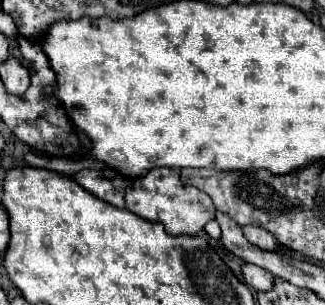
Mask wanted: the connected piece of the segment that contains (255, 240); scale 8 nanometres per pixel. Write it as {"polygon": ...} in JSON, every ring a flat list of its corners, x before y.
{"polygon":[[247,225,247,227,243,227,243,233,245,233,245,237,247,237,253,245,261,247,263,251,275,251,275,249,277,249,277,239,275,239,275,235,271,235,269,231,263,231,261,227]]}

